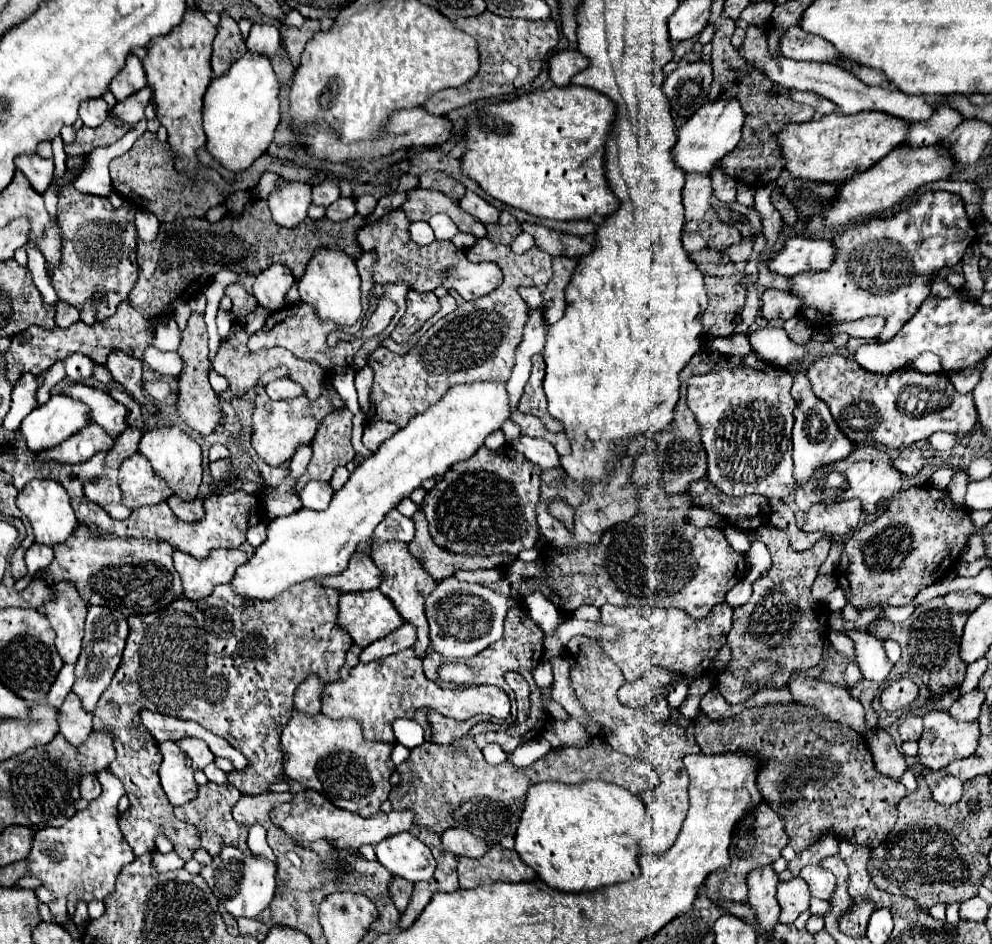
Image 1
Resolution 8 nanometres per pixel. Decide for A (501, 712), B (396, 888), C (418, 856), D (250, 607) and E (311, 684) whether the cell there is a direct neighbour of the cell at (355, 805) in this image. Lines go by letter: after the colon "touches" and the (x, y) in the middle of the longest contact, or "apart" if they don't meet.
A: touches (361, 727)
B: apart
C: apart
D: touches (280, 745)
E: touches (306, 713)

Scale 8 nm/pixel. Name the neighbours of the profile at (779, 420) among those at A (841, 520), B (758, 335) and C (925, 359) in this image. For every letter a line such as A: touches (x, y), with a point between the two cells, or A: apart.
A: apart
B: touches (761, 358)
C: apart

